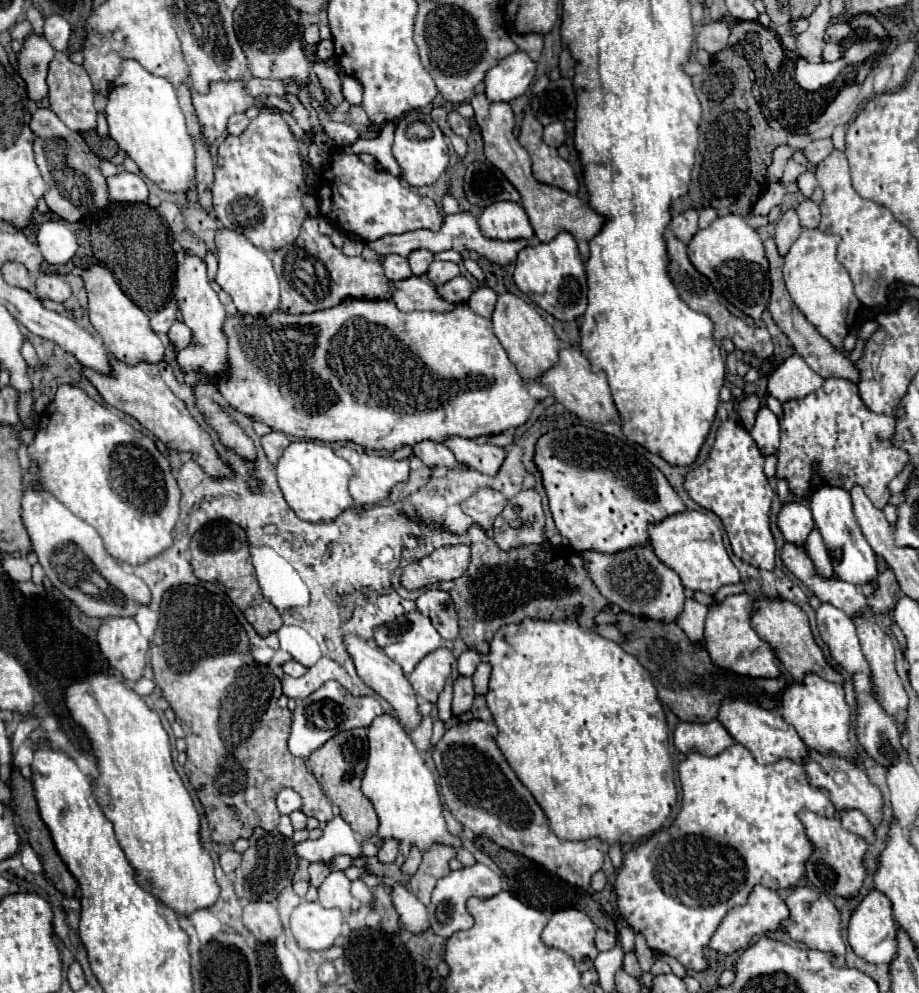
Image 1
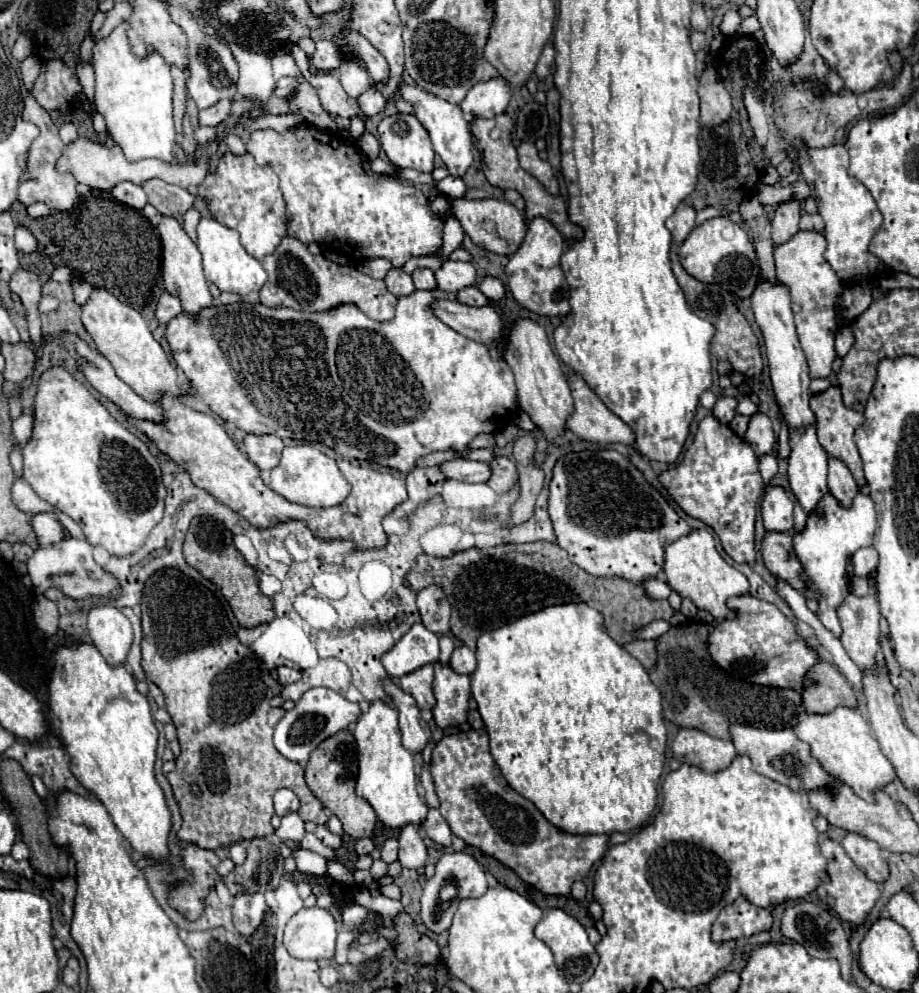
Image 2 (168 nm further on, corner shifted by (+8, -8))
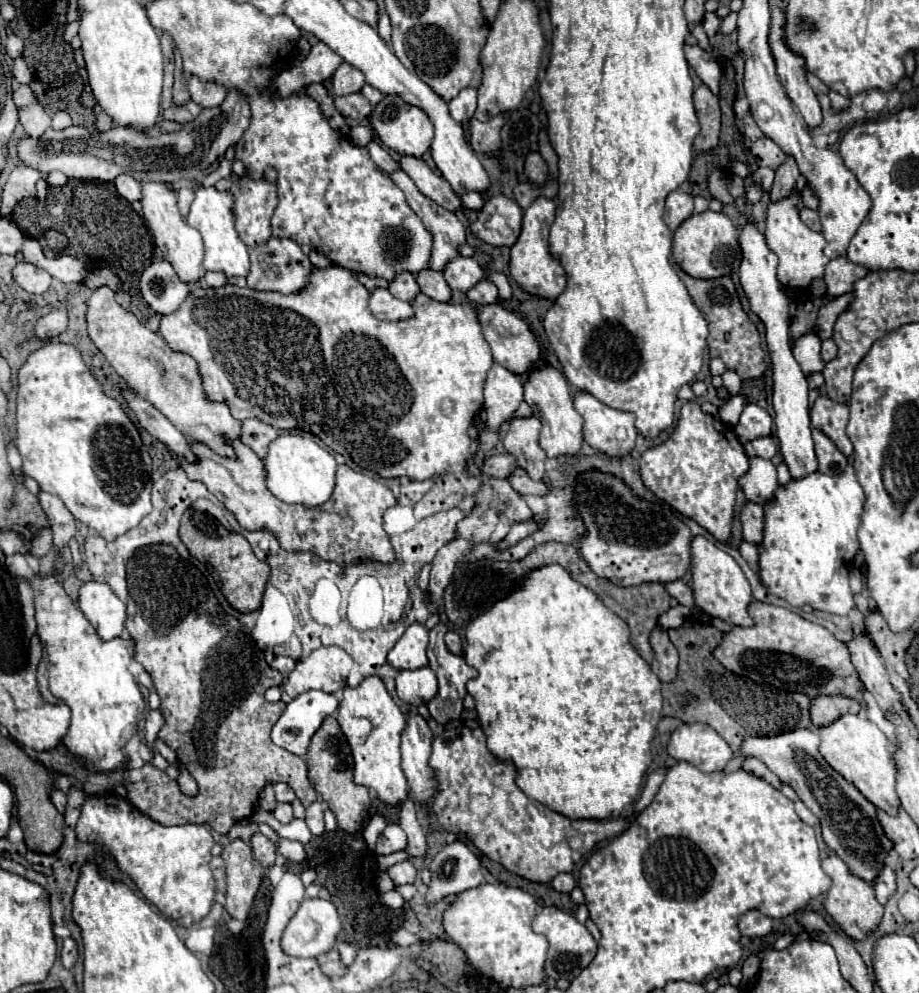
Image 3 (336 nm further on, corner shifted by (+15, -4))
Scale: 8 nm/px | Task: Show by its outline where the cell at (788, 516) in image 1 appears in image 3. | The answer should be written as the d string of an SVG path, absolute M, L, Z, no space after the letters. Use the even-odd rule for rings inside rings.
M749 457L749 471L739 479L739 487L749 501L757 501L763 505L779 487L775 465L769 459Z

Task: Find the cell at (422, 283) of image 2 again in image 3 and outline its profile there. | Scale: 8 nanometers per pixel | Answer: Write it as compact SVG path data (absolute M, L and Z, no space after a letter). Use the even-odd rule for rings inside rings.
M425 269L421 273L417 273L417 283L421 287L421 291L441 303L447 303L451 299L451 287L447 285L443 273L437 273L433 269Z

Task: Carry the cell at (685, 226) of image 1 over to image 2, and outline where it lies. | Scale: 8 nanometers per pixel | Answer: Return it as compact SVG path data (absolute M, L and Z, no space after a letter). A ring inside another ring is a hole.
M680 205L674 215L666 221L666 227L668 231L672 233L672 239L674 243L682 243L694 229L694 217L696 217L696 211L688 205Z

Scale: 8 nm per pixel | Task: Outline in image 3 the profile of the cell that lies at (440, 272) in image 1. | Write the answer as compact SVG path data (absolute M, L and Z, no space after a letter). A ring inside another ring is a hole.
M457 257L457 259L449 261L443 275L451 289L459 289L459 291L467 293L485 277L485 271L477 263L475 257Z

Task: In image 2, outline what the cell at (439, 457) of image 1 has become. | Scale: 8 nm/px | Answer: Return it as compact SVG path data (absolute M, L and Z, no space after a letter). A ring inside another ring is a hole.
M452 459L438 465L446 479L458 479L464 483L484 483L490 477L488 463L470 461L470 459Z

